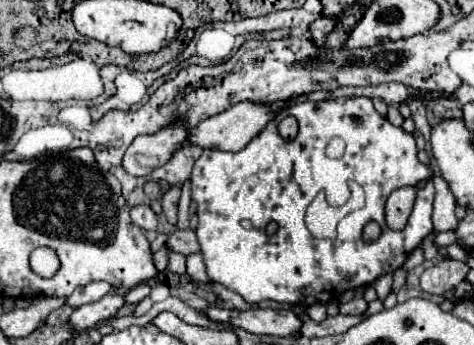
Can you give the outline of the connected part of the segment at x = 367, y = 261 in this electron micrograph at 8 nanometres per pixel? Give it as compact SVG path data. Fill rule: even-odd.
M346 98L346 102L342 102L342 104L336 102L336 100L330 100L330 102L302 102L302 104L292 104L292 106L284 108L284 110L266 126L266 130L262 130L260 136L256 136L256 138L254 138L246 148L242 148L240 152L204 150L202 156L196 160L196 164L194 164L194 168L192 168L192 200L196 200L196 204L198 204L198 228L196 228L196 236L198 236L198 242L200 242L200 250L202 250L204 262L206 262L206 272L208 272L208 276L210 276L214 282L226 286L228 290L240 294L240 296L242 296L246 302L250 302L250 304L254 304L254 302L258 304L258 302L262 302L262 300L274 300L274 302L286 302L286 304L300 304L300 302L304 302L306 306L310 306L310 304L316 304L316 302L330 302L330 300L334 300L338 294L342 294L342 292L346 292L346 290L372 284L378 276L390 274L390 272L398 270L398 268L406 262L406 258L410 256L410 252L416 250L416 246L420 246L420 242L432 232L432 220L430 220L430 216L432 216L432 204L434 204L432 168L424 166L424 164L416 158L416 154L418 154L418 150L416 150L414 136L412 136L410 132L406 132L404 128L392 126L384 116L380 116L380 114L372 108L370 98ZM286 116L294 116L294 118L298 120L298 136L296 136L294 140L290 140L290 142L284 140L284 138L278 134L278 128L276 128L276 126L280 124L280 120L286 118ZM334 138L340 138L342 144L344 144L344 152L342 152L340 158L332 158L332 156L326 154L326 148L328 148L330 140L334 140ZM348 180L358 180L358 182L360 182L360 186L362 186L364 192L366 192L366 206L364 206L360 212L352 212L350 216L346 216L346 218L340 222L336 240L316 240L316 238L312 238L312 234L308 232L308 228L306 228L306 224L304 224L304 212L306 212L306 208L312 204L312 200L316 198L316 194L318 194L320 190L326 192L326 198L328 198L330 204L344 204L344 202L348 200L348 196L350 196L350 190L348 190L348 184L346 184ZM402 186L416 186L416 188L420 188L420 190L416 190L416 204L414 204L414 210L412 210L412 214L410 214L410 218L408 218L406 228L400 230L400 232L396 232L396 230L390 230L390 228L386 226L386 220L384 220L384 204L386 204L386 198L388 198L394 190L398 190L398 188L402 188ZM370 220L374 220L374 222L378 222L378 224L382 226L382 234L380 234L380 238L378 238L374 244L364 244L364 240L362 240L362 228L364 228L364 224L370 222ZM268 222L276 222L276 224L278 224L278 230L276 230L276 234L272 234L272 236L266 234Z

